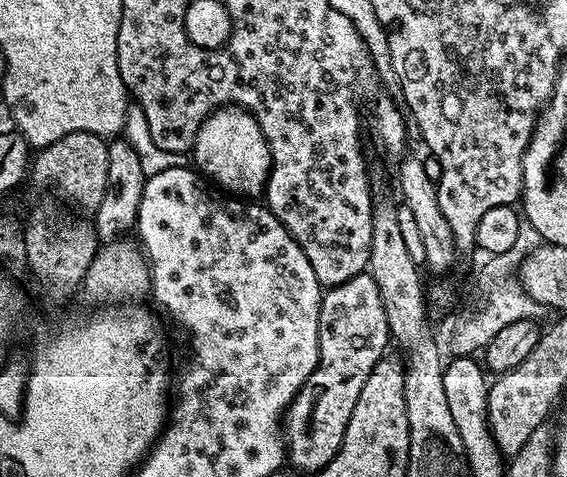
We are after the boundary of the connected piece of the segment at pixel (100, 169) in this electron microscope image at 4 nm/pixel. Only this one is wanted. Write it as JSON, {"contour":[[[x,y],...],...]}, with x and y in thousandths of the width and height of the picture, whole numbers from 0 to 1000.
{"contour":[[[157,277],[116,281],[116,289],[102,289],[86,310],[72,310],[55,329],[53,377],[71,394],[85,394],[93,386],[106,403],[115,403],[131,426],[132,434],[168,440],[180,423],[180,407],[187,407],[187,363],[194,331],[190,329],[190,294],[180,285],[168,285]]]}

